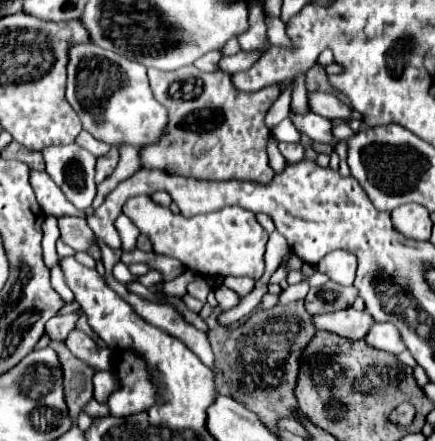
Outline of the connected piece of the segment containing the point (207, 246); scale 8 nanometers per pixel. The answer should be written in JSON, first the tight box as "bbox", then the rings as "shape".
{"bbox":[123,195,267,279],"shape":[[[137,195],[127,199],[123,205],[123,213],[137,225],[137,229],[148,235],[153,251],[157,255],[167,255],[179,259],[183,267],[197,271],[203,277],[253,277],[261,279],[265,273],[265,243],[267,231],[257,223],[255,213],[241,207],[223,207],[215,213],[185,217],[181,213],[173,213],[169,207],[155,203],[147,195]]]}

